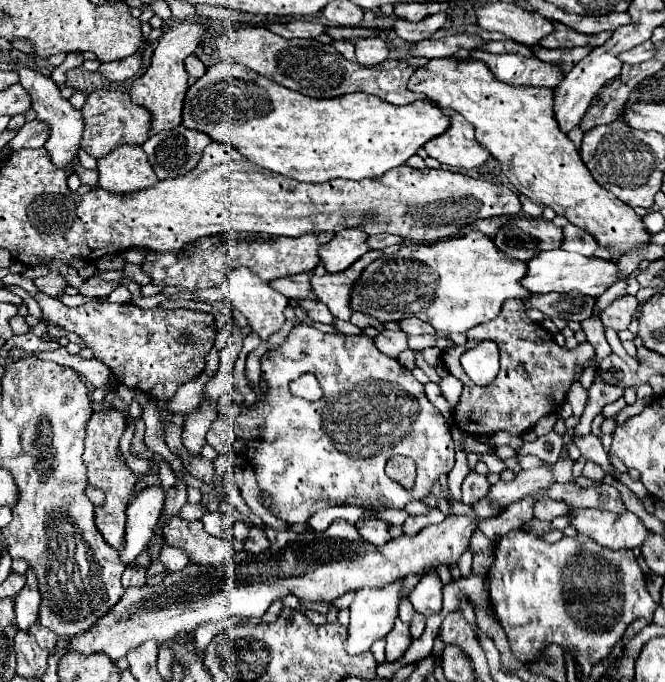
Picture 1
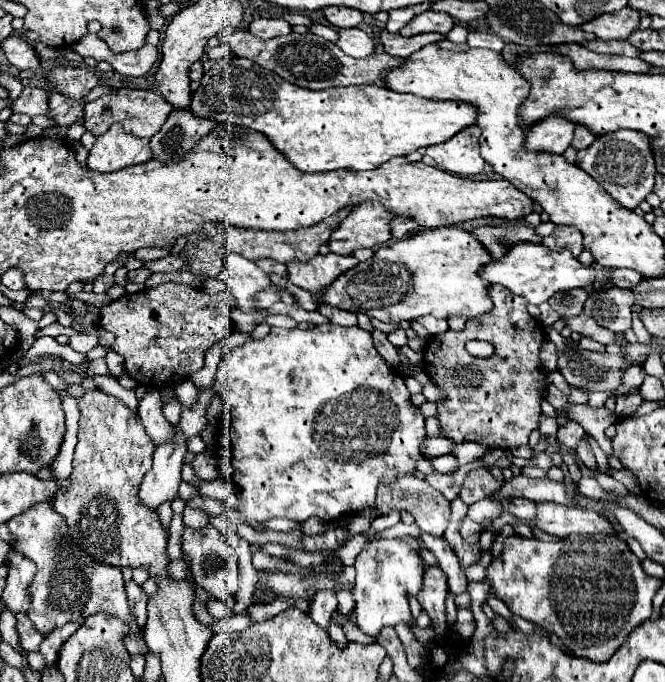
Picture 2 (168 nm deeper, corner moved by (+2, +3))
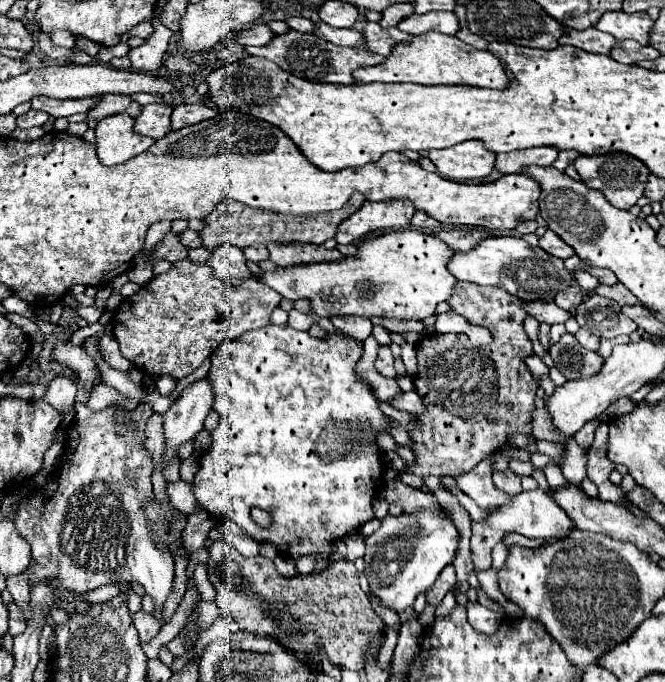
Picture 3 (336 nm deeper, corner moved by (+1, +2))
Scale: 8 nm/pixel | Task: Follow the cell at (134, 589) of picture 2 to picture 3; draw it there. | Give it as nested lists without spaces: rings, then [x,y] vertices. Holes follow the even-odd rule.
[[[139,611],[139,613],[133,615],[133,625],[139,631],[139,641],[141,643],[151,641],[159,633],[159,629],[161,629],[161,623],[153,615],[147,615],[145,611]]]

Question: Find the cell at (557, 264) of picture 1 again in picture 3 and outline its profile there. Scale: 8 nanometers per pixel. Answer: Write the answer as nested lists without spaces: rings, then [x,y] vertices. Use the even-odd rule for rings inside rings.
[[[485,237],[469,253],[455,253],[447,269],[457,281],[501,287],[523,301],[553,301],[555,293],[567,289],[573,281],[561,259],[545,253],[541,247],[531,247],[521,237]]]

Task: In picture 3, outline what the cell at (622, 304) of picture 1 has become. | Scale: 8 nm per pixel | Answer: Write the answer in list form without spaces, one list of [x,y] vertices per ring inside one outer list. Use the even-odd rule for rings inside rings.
[[[595,293],[575,309],[575,319],[579,327],[603,339],[631,335],[637,329],[635,321],[631,321],[621,313],[619,303],[609,301]]]

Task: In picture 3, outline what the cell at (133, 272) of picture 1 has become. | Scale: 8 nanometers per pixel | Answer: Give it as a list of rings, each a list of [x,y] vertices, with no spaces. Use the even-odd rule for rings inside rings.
[[[185,229],[181,233],[181,243],[189,249],[189,247],[201,247],[203,245],[203,239],[199,235],[199,231],[193,231],[193,229]]]

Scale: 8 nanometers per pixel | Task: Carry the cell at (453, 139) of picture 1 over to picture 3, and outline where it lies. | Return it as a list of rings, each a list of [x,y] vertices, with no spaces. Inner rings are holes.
[[[463,141],[441,151],[429,151],[429,159],[439,175],[457,183],[487,177],[495,163],[495,155],[489,153],[481,141]]]

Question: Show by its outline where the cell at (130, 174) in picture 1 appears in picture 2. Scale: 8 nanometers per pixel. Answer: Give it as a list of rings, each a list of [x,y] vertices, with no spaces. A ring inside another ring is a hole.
[[[112,124],[108,132],[96,138],[88,156],[88,168],[100,174],[116,172],[126,166],[144,164],[152,158],[146,138],[126,134],[120,124]]]

